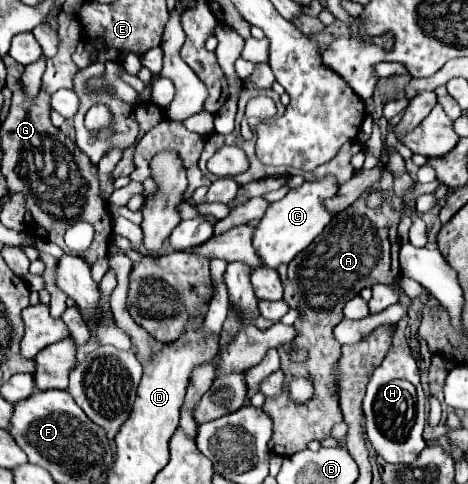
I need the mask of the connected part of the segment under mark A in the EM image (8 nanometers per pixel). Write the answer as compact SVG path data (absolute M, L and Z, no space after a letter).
M383 170L381 172L383 178L379 184L375 184L375 192L387 192L387 200L383 202L381 208L367 208L367 200L365 196L361 196L355 204L351 204L349 208L345 208L343 212L339 212L335 216L335 220L331 220L331 224L315 238L315 244L311 244L311 248L307 248L305 252L299 252L299 256L295 256L295 260L289 262L289 272L287 272L287 284L285 284L285 304L289 308L297 308L299 310L299 318L295 320L293 328L297 330L295 336L295 346L307 348L309 352L309 360L303 364L295 364L289 360L289 356L285 356L283 350L279 350L281 354L281 370L285 372L285 382L289 384L293 378L307 378L313 382L313 398L307 400L305 404L297 404L289 398L289 392L285 390L281 396L277 398L267 398L263 404L263 412L273 420L273 452L279 456L291 456L299 450L305 450L307 444L311 440L323 440L331 436L331 428L343 420L341 416L341 408L337 404L337 396L335 396L335 380L333 380L333 370L337 366L339 360L339 350L341 346L335 344L333 336L331 336L331 328L335 324L339 324L343 320L343 306L347 300L351 300L353 296L357 296L363 288L367 286L375 286L375 284L387 284L397 288L399 292L401 288L401 270L399 270L399 262L397 262L397 252L399 252L399 240L397 240L397 224L403 216L403 200L397 198L393 194L393 176Z

